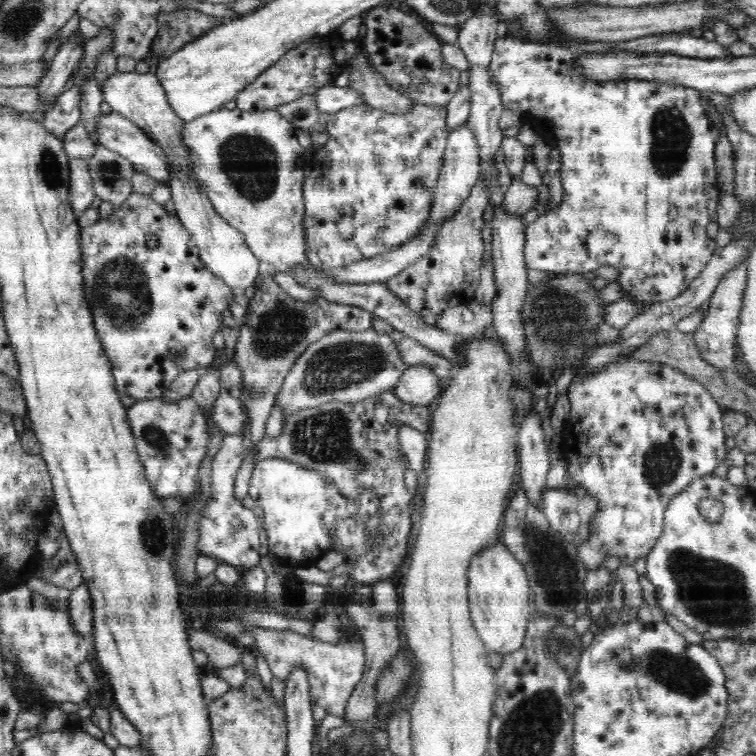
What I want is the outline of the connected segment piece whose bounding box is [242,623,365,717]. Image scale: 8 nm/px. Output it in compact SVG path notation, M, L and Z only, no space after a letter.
M243 624L254 635L254 653L264 656L276 680L286 682L290 672L301 666L308 675L309 695L312 704L322 706L327 713L342 717L352 691L364 676L364 643L359 638L344 639L336 644L320 642L292 631L274 631L251 624Z

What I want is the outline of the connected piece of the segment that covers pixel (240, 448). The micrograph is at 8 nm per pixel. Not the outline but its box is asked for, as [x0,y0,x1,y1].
[197,434,260,571]

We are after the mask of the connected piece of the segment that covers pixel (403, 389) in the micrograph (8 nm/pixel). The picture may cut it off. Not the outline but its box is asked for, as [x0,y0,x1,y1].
[392,364,443,406]

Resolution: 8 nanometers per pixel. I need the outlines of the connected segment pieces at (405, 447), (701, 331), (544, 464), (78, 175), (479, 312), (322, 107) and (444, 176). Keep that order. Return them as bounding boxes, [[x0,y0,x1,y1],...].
[[398,424,429,479],[693,260,747,370],[518,406,550,508],[69,158,96,217],[436,305,492,340],[316,84,364,114],[426,123,480,223]]

